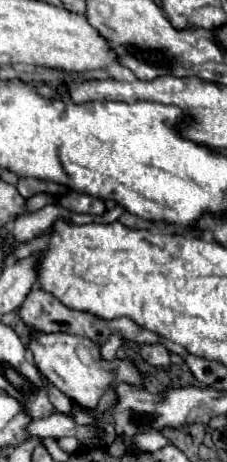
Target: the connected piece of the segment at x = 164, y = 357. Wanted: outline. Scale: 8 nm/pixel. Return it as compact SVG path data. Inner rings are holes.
M141 346L141 358L157 368L169 366L169 352L165 346Z

